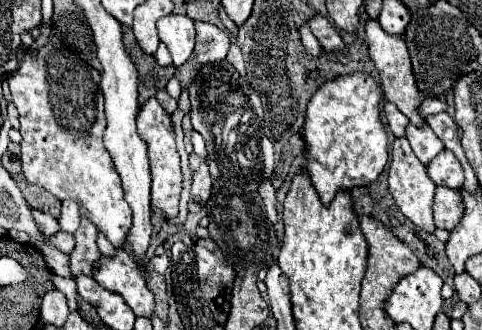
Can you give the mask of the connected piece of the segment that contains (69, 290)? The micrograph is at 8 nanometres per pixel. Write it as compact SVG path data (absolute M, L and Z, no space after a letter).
M56 275L51 277L51 282L67 298L68 307L71 313L77 311L77 286L73 278L63 278Z

